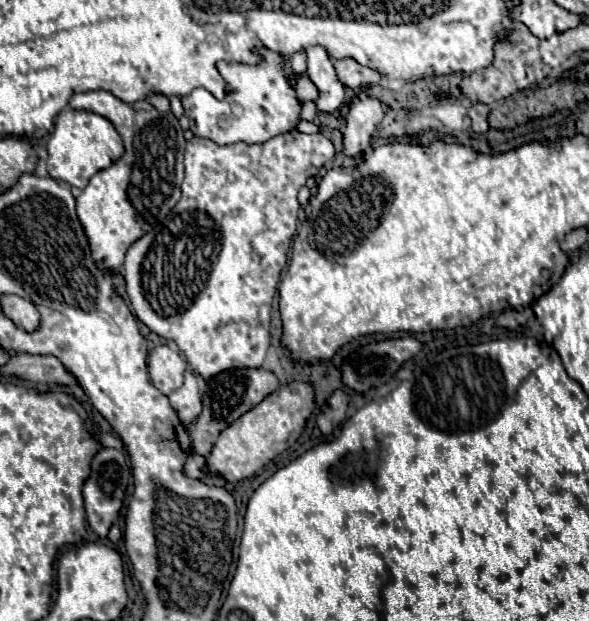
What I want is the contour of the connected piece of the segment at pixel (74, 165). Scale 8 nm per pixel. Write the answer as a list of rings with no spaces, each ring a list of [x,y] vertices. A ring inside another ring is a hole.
[[[63,108],[57,116],[55,130],[47,142],[47,170],[49,176],[55,180],[63,180],[71,186],[85,188],[87,180],[107,168],[113,160],[117,160],[123,154],[123,140],[113,128],[109,120],[95,112],[85,112],[85,110],[75,110],[75,108]]]

